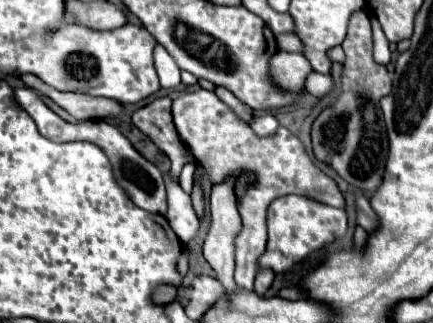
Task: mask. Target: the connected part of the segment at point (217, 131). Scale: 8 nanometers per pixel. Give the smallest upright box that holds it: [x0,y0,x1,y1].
[173,88,345,290]

